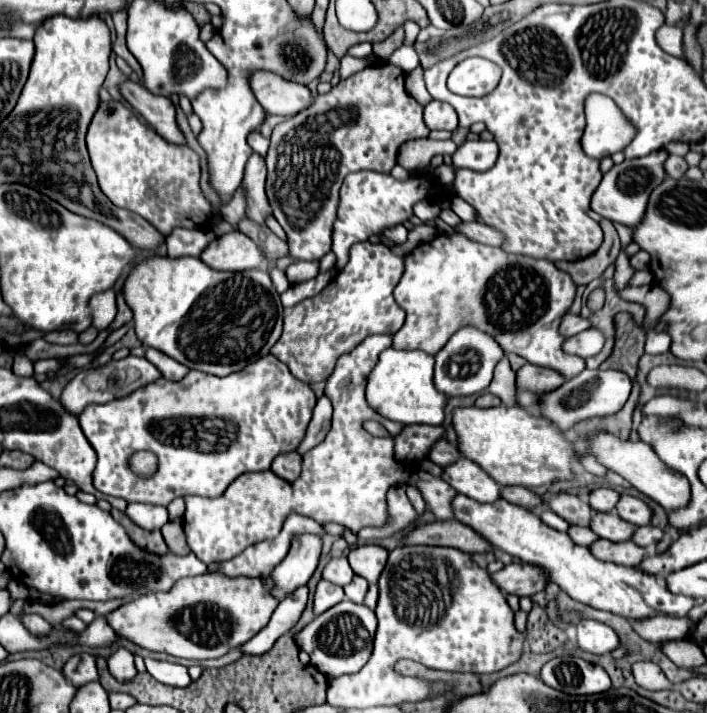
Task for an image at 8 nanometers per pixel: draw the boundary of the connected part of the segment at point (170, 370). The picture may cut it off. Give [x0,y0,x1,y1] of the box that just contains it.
[145,347,189,381]

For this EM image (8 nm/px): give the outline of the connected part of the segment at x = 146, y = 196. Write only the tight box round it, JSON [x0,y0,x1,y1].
[87,101,211,235]

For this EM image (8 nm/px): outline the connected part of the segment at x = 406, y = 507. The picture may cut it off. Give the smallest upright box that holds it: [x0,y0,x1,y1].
[357,485,417,541]

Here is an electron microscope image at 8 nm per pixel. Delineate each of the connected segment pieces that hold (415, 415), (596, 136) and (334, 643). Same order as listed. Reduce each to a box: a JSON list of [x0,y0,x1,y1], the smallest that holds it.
[[365,349,447,425],[581,95,635,159],[295,601,377,677]]

